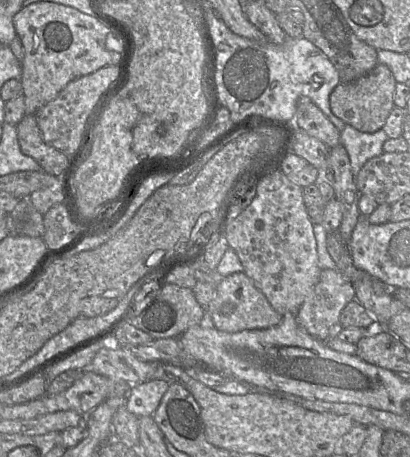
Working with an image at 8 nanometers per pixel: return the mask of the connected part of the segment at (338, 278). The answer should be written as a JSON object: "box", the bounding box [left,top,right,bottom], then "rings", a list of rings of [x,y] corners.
{"box":[295,269,355,343],"rings":[[[323,269],[318,283],[295,312],[296,321],[312,337],[321,342],[326,343],[336,339],[337,335],[344,329],[340,323],[340,313],[349,302],[355,300],[355,296],[354,284],[338,270]]]}

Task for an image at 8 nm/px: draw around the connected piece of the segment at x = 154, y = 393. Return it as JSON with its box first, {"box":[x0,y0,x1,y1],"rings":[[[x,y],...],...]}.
{"box":[126,379,169,417],"rings":[[[158,379],[132,384],[126,401],[127,410],[136,417],[152,416],[168,387],[169,383]]]}

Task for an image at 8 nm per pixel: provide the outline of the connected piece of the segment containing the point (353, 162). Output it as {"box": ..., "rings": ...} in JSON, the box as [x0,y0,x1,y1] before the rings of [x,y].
{"box":[340,124,389,177],"rings":[[[349,124],[340,132],[340,143],[345,147],[354,177],[371,158],[384,153],[383,144],[389,138],[383,129],[373,133],[361,132]]]}

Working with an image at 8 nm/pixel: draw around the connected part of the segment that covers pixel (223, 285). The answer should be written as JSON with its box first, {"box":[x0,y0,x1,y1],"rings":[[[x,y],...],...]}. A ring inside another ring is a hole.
{"box":[206,272,283,333],"rings":[[[237,272],[225,276],[215,288],[215,296],[206,311],[207,323],[228,333],[251,329],[267,329],[277,326],[283,319],[269,303],[266,296],[244,273]]]}

